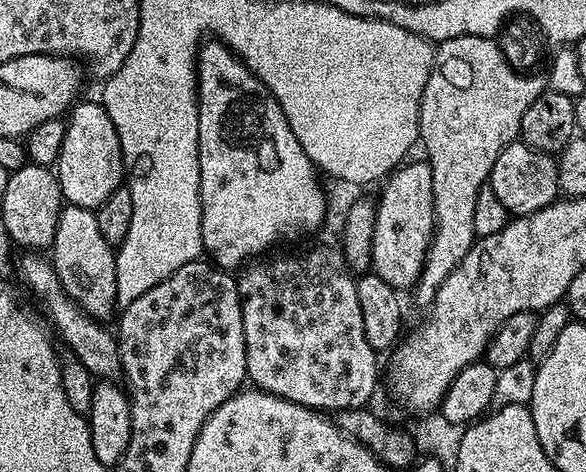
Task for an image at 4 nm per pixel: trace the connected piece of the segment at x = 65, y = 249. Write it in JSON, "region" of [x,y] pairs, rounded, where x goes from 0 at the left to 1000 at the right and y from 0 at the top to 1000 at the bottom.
{"region":[[[114,432],[101,456],[97,496],[84,528],[84,549],[111,606],[111,623],[125,631],[138,657],[145,657],[164,678],[181,680],[181,669],[200,653],[200,555],[198,528],[179,513],[172,487],[166,481],[166,462],[154,441]]]}

